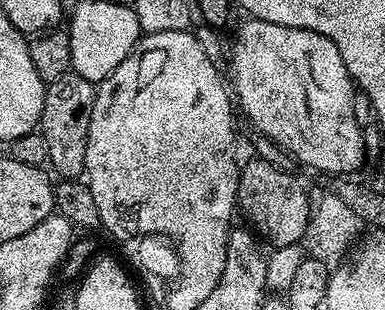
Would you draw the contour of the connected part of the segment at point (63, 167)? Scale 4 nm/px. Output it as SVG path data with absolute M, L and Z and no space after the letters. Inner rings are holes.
M68 72L65 76L46 83L46 88L45 104L37 130L48 145L47 160L50 169L55 169L60 179L75 180L84 173L85 144L97 86L80 74Z

